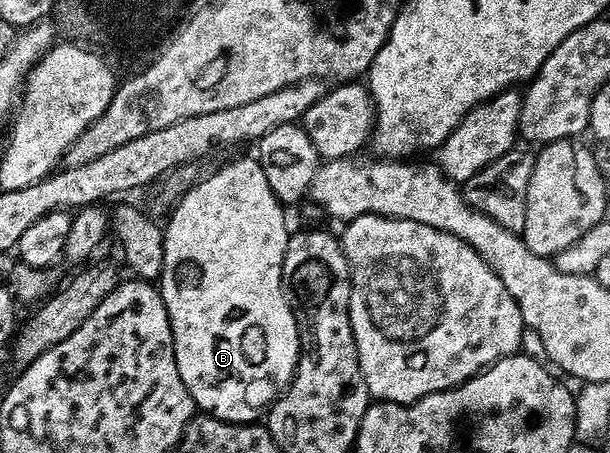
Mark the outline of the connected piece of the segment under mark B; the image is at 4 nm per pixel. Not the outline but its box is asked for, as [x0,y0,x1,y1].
[157,159,299,424]

